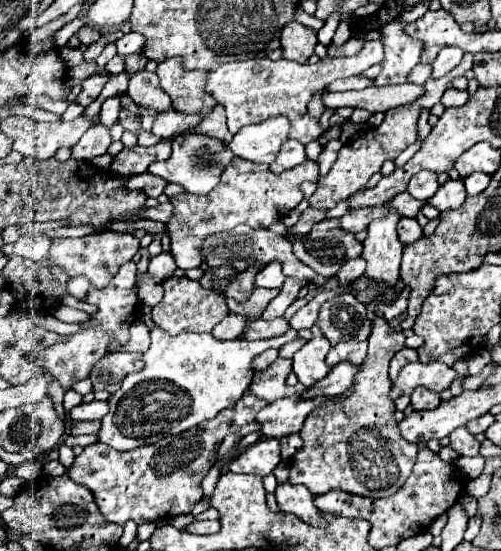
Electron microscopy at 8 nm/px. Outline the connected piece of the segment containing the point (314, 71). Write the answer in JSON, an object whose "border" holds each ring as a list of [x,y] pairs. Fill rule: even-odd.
{"border":[[[380,40],[364,42],[362,50],[350,58],[336,58],[336,60],[320,60],[318,64],[296,64],[290,60],[270,60],[270,58],[250,58],[244,62],[228,62],[222,64],[218,70],[212,70],[208,76],[206,90],[218,96],[226,108],[228,116],[228,130],[236,134],[246,124],[258,124],[272,116],[286,116],[290,120],[290,138],[302,144],[318,140],[324,134],[318,118],[312,118],[308,112],[308,104],[312,96],[324,96],[328,86],[338,78],[358,76],[374,64],[384,60],[384,46]]]}

